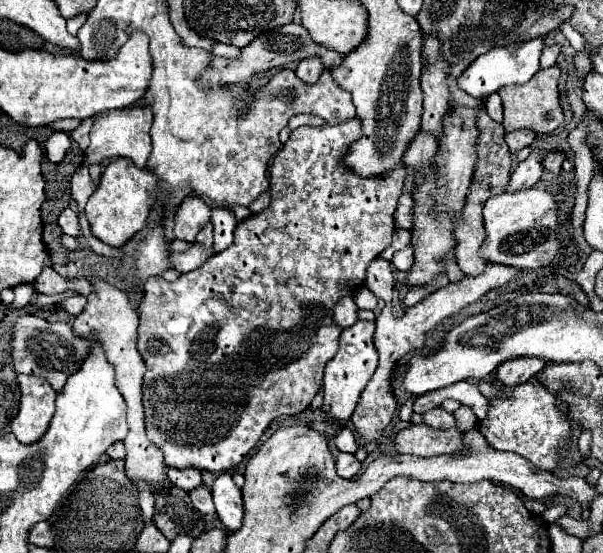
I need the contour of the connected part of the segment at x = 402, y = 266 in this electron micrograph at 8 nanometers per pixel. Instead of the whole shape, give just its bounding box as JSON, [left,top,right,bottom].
[392,245,414,273]

